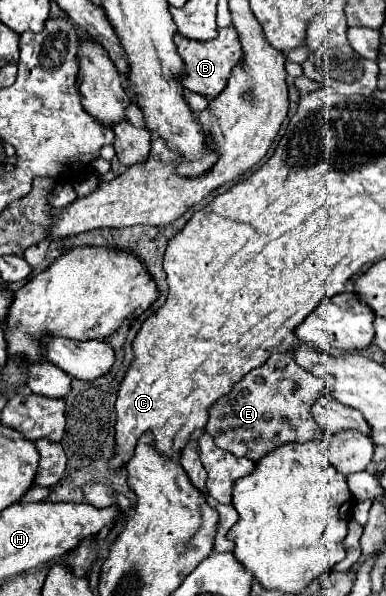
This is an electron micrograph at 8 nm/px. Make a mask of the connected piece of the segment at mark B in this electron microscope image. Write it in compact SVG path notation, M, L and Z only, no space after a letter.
M233 27L219 29L219 35L215 37L215 41L193 41L193 39L183 39L181 35L175 35L175 45L179 55L185 61L183 87L207 99L217 97L225 89L231 69L241 61L241 45L237 39L237 31Z

